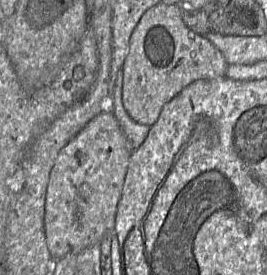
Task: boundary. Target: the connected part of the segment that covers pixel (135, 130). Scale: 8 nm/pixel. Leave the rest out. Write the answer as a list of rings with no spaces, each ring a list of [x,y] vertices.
[[[119,69],[113,89],[113,114],[124,132],[131,148],[137,149],[147,138],[151,126],[135,122],[126,112],[122,102],[123,71]]]

